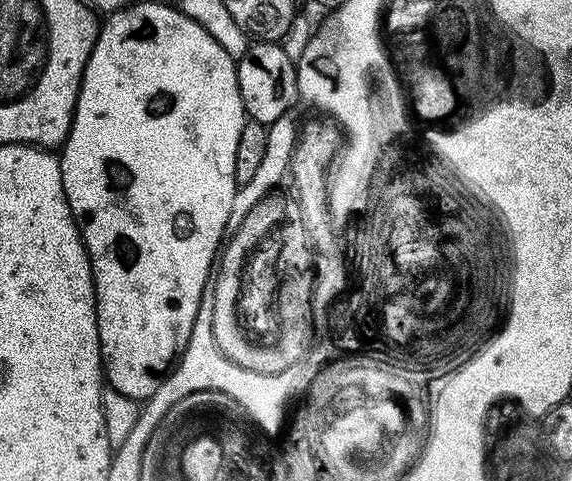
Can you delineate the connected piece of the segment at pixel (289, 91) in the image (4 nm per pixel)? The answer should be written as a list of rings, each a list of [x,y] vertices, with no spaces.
[[[253,41],[250,42],[247,53],[243,53],[236,60],[239,93],[243,97],[246,116],[266,125],[279,121],[279,117],[289,115],[293,102],[298,102],[299,99],[294,56],[289,56],[281,46],[280,42]]]

